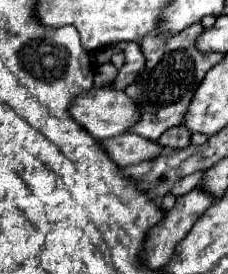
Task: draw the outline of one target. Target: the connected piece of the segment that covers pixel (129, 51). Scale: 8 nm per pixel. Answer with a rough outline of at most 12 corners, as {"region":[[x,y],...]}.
{"region":[[140,44],[124,48],[126,62],[114,80],[116,90],[124,90],[144,72],[146,56]]}

